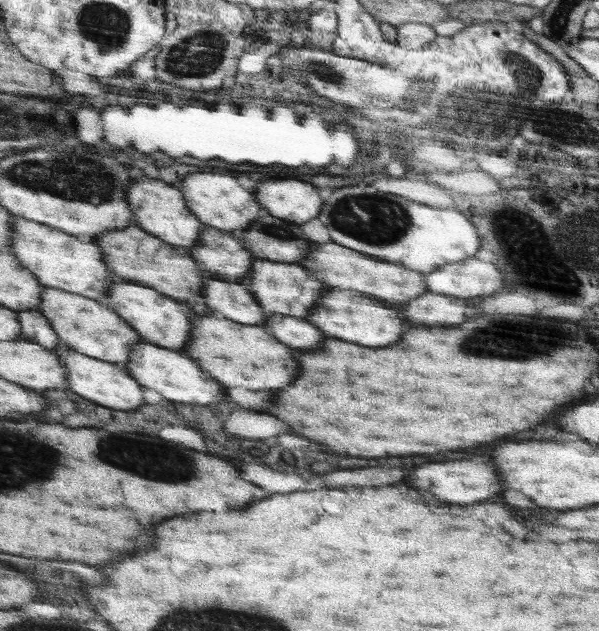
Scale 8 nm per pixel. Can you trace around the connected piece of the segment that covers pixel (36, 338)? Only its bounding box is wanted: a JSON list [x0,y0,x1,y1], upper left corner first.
[20,309,62,349]

